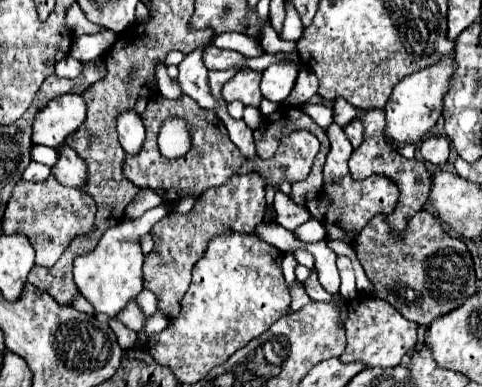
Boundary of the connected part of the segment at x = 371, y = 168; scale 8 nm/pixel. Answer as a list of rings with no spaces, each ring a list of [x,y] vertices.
[[[372,108],[372,110],[362,110],[360,114],[360,122],[364,124],[364,140],[362,144],[352,152],[350,156],[350,172],[354,174],[354,178],[366,178],[372,174],[380,174],[390,178],[392,182],[398,184],[400,188],[400,198],[398,198],[398,206],[396,210],[390,214],[388,222],[392,226],[392,230],[402,232],[406,226],[406,220],[416,214],[418,210],[422,210],[424,202],[428,200],[428,188],[430,188],[430,180],[428,180],[428,170],[424,166],[424,162],[418,160],[406,160],[400,152],[390,150],[390,146],[386,146],[386,138],[382,138],[382,130],[384,130],[384,110],[380,108]]]

